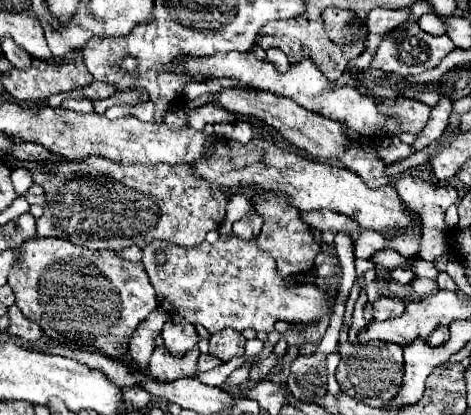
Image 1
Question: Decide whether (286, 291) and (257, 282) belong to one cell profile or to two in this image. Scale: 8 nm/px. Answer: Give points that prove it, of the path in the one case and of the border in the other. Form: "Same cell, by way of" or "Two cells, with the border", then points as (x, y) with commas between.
Same cell, by way of (261, 276)

